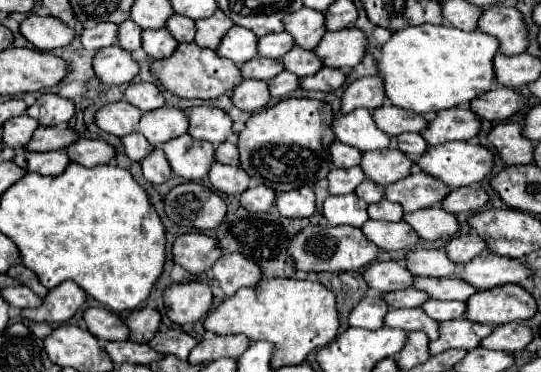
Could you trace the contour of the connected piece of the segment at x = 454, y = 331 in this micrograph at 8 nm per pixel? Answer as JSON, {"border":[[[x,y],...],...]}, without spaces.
{"border":[[[452,319],[440,323],[440,337],[430,343],[430,353],[438,355],[448,349],[474,349],[480,341],[494,331],[494,325],[474,323],[468,319]]]}

